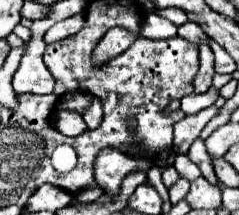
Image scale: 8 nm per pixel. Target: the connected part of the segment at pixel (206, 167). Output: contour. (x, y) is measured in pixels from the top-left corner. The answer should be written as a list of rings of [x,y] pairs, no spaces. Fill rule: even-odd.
[[[198,137],[194,143],[192,143],[192,147],[190,147],[190,151],[188,151],[188,157],[200,167],[200,171],[202,171],[202,177],[204,179],[208,179],[210,183],[218,183],[220,185],[220,181],[216,181],[216,177],[214,177],[214,169],[212,169],[212,159],[208,157],[208,153],[206,153],[206,147],[204,147],[204,141]]]

